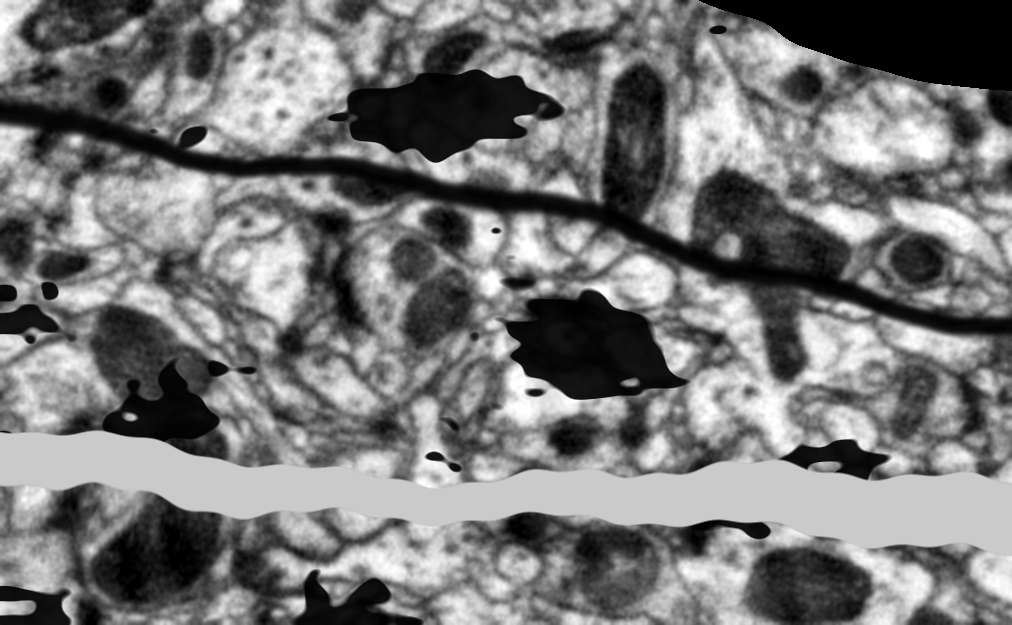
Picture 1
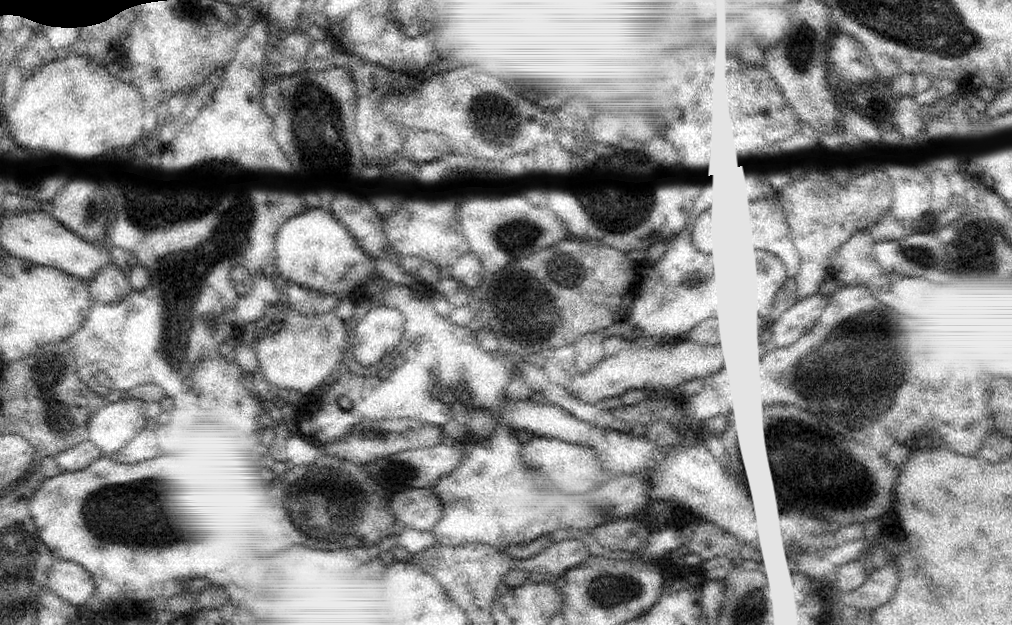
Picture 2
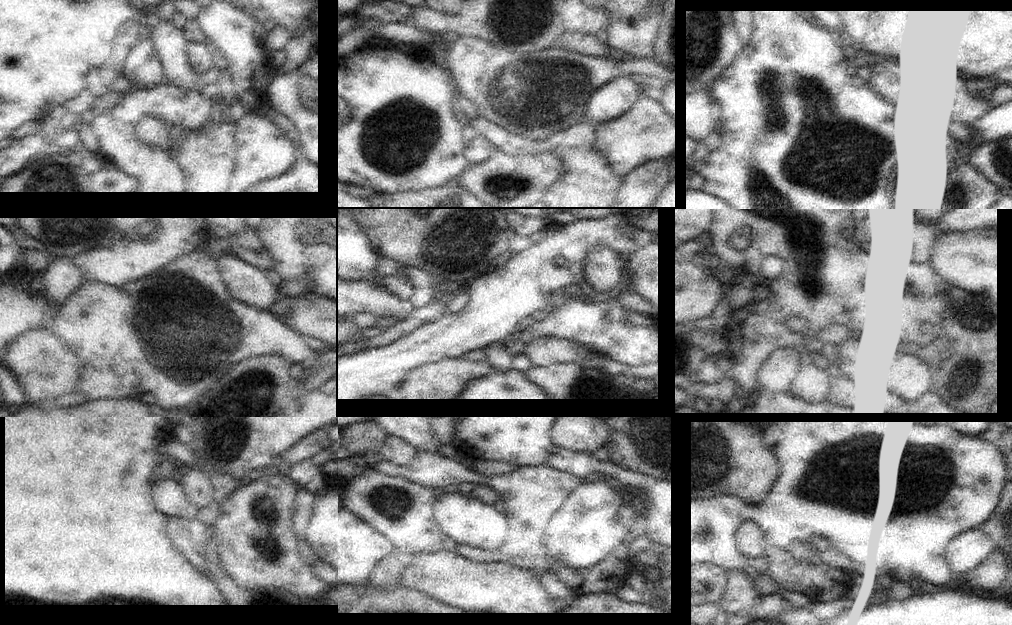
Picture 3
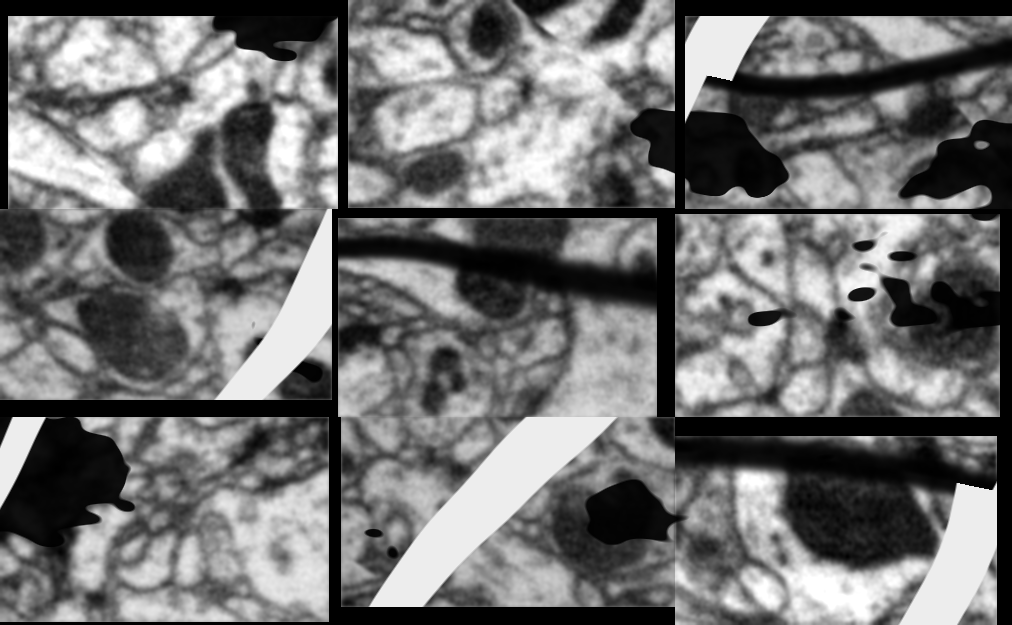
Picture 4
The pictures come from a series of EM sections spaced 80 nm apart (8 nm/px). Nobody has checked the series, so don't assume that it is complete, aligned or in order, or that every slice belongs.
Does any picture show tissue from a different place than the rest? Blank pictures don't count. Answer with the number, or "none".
none

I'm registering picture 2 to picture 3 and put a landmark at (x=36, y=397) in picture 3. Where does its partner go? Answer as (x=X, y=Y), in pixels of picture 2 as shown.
(x=1008, y=449)

